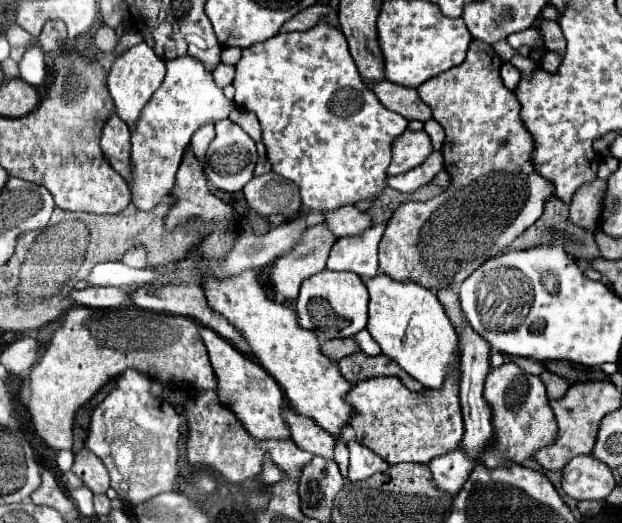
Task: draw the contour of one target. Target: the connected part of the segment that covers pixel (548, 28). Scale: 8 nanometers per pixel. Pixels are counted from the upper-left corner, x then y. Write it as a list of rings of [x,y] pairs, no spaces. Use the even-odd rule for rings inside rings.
[[[540,20],[538,26],[540,26],[542,34],[544,34],[544,46],[546,46],[546,50],[558,52],[560,56],[564,56],[564,52],[566,52],[566,40],[564,40],[564,34],[562,34],[558,22]]]

